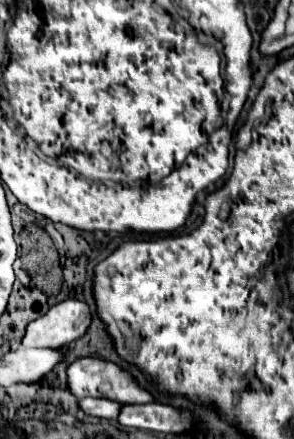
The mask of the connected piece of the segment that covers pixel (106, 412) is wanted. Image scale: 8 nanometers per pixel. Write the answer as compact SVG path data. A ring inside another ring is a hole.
M81 399L79 407L93 417L103 417L103 419L117 419L123 403L111 401L111 399Z

